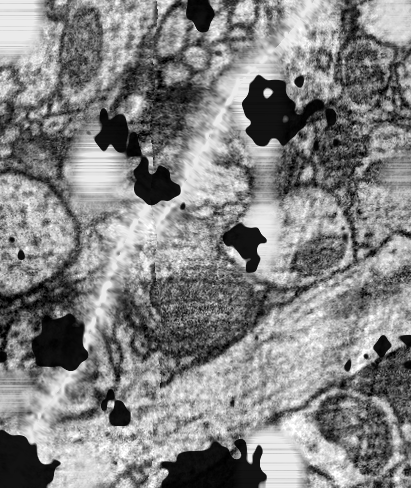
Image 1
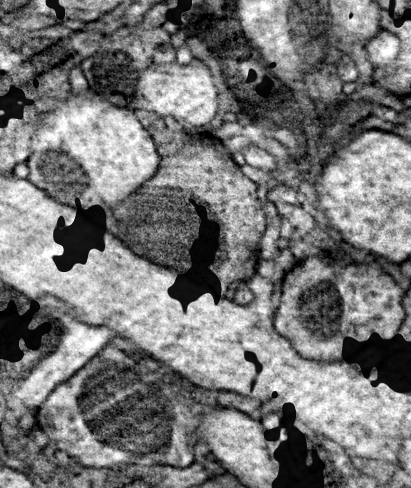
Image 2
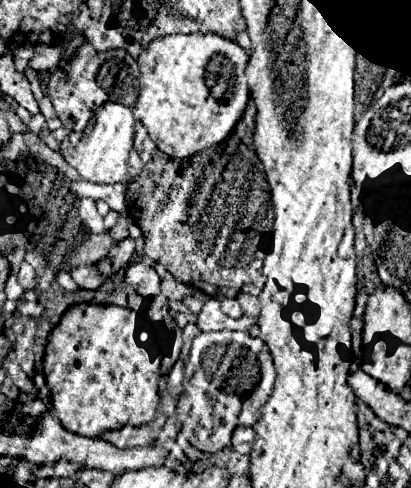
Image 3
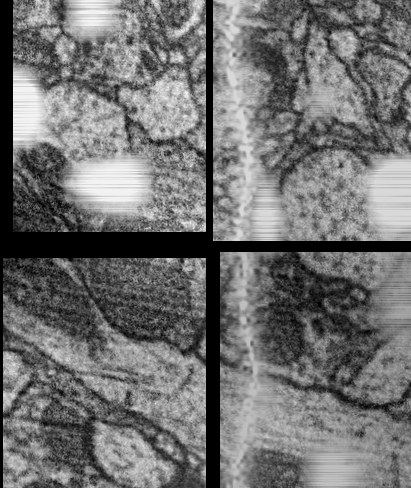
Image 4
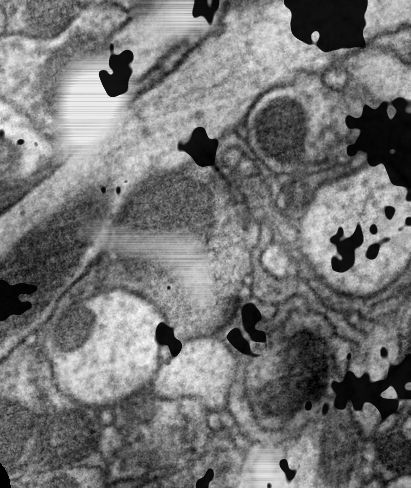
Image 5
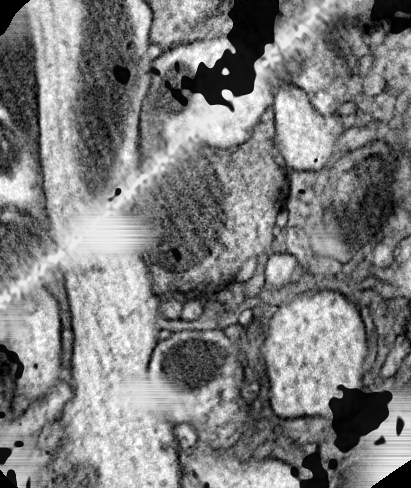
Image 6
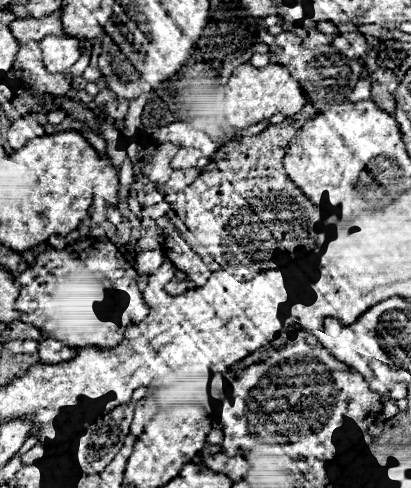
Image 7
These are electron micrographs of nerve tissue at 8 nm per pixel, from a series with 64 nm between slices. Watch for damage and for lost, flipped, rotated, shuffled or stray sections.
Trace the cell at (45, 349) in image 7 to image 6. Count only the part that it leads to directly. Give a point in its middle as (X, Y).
(186, 434)

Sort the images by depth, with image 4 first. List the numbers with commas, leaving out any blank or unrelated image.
4, 5, 6, 3, 1, 2, 7

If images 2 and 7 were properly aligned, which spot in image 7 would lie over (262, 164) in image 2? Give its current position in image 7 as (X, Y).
(180, 166)

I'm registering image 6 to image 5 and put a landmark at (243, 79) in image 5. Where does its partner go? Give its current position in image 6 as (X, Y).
(123, 372)

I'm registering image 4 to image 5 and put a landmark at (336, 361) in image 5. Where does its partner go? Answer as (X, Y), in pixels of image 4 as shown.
(298, 86)

